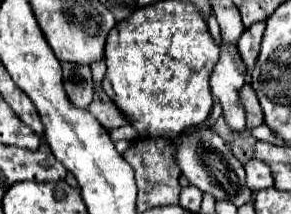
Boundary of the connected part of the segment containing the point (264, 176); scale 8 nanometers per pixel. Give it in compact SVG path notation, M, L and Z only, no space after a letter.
M250 159L246 165L244 165L244 171L246 171L246 185L256 193L260 189L266 189L266 187L272 187L272 175L268 171L268 165L260 163L258 159Z

